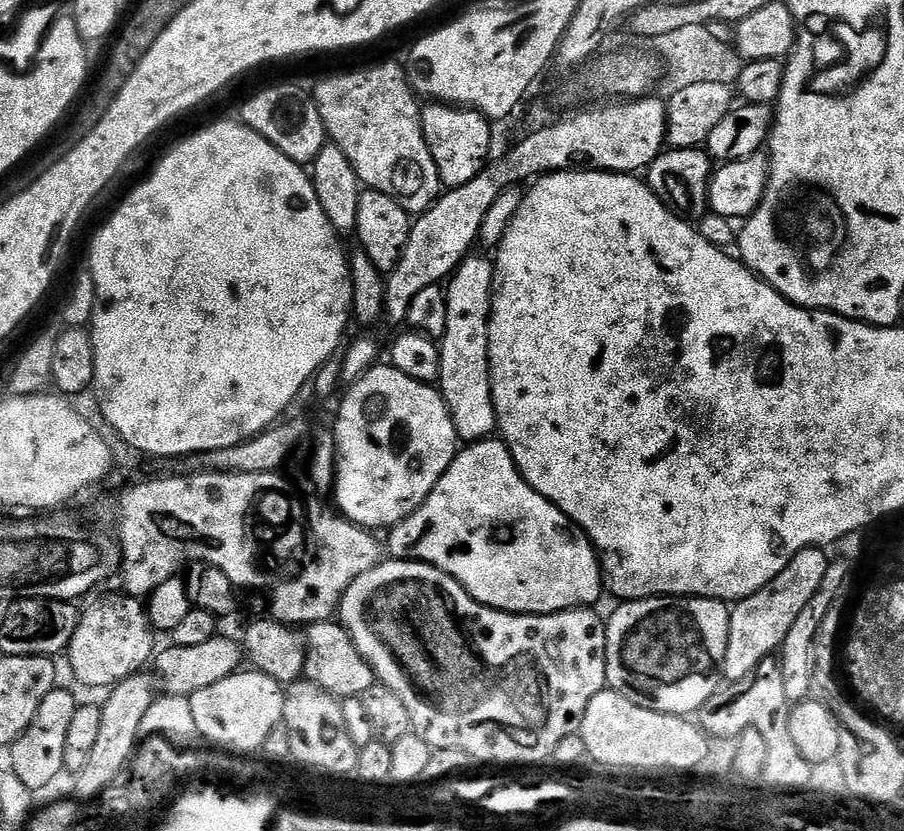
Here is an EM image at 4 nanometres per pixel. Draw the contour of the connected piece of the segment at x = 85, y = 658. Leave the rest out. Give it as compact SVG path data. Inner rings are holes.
M119 594L120 596L110 596L104 599L101 604L94 604L88 610L81 613L80 624L76 627L74 638L69 644L66 653L70 658L70 666L77 680L88 688L104 688L108 690L116 687L126 677L141 673L147 663L151 663L155 655L156 636L155 629L150 623L147 607L139 597Z

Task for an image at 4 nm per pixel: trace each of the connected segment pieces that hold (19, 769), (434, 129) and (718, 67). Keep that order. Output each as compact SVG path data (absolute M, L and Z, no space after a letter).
M63 686L52 689L46 698L42 698L42 706L38 706L38 714L34 714L34 722L23 734L11 744L12 760L10 770L23 785L30 789L48 788L56 780L56 775L64 772L64 759L66 758L66 734L70 734L70 722L78 707L76 696L67 692Z
M436 102L431 106L432 117L427 117L424 137L426 146L430 146L434 166L438 166L440 183L445 189L466 186L466 182L474 182L474 178L478 178L478 174L489 163L488 151L492 148L493 125L480 113L463 106L443 102Z
M707 25L685 26L651 39L655 50L666 60L668 66L666 76L657 81L656 94L667 102L678 94L683 87L694 86L695 83L713 82L723 85L735 85L741 76L744 62L740 54L729 44L722 43L712 37Z

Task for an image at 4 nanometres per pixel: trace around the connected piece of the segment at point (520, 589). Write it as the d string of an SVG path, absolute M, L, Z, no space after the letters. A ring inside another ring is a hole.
M500 438L477 440L461 447L450 462L448 469L442 474L442 478L434 486L432 493L426 498L426 502L422 502L422 506L414 510L414 514L392 525L387 536L386 552L391 559L418 560L421 564L441 568L445 574L453 576L478 603L488 608L497 608L500 612L519 612L522 616L545 616L551 612L565 612L571 608L586 608L595 605L595 600L600 596L600 588L602 592L602 565L596 547L593 546L587 534L567 514L526 483L512 460L510 450Z

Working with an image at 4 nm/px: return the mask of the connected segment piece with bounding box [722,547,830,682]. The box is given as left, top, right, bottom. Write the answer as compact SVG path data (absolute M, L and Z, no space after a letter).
M823 547L802 550L786 565L782 574L778 574L769 584L762 586L762 590L731 605L730 634L722 669L725 681L735 682L746 678L784 643L786 634L790 634L790 626L794 626L794 618L802 614L806 602L814 598L818 586L822 586L822 578L826 578L830 556L824 552L827 551Z

